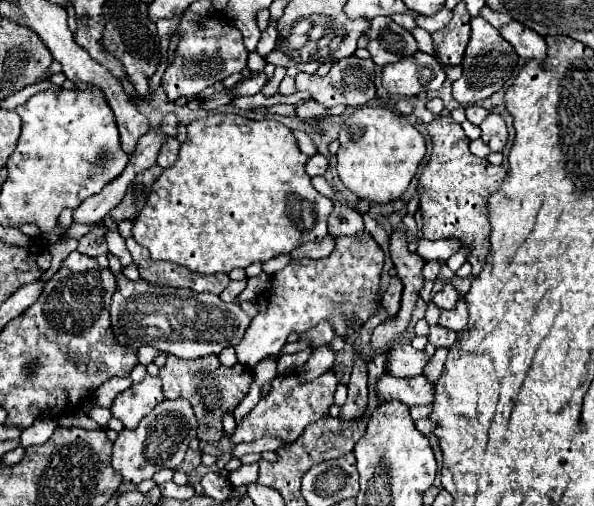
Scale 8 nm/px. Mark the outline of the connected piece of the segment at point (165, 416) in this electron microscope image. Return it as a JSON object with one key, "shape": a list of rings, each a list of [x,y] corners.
{"shape":[[[166,399],[156,405],[154,411],[148,413],[136,429],[120,431],[118,439],[114,441],[112,467],[130,483],[152,479],[160,469],[176,469],[184,461],[190,439],[196,437],[196,425],[198,421],[194,417],[192,405],[186,399]]]}

